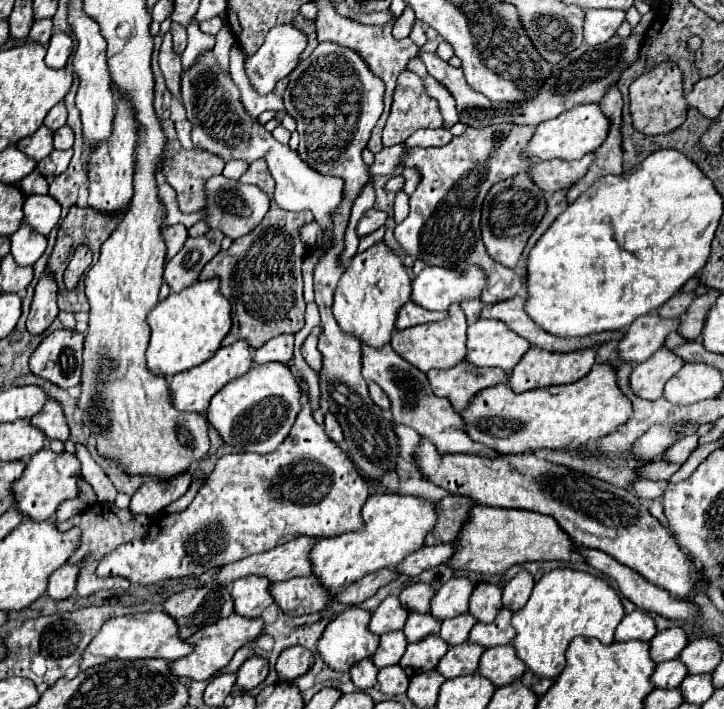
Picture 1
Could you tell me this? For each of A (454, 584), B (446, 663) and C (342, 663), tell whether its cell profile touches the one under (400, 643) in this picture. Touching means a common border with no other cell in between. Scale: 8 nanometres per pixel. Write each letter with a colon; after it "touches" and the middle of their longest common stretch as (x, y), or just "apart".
A: apart
B: apart
C: touches (377, 647)

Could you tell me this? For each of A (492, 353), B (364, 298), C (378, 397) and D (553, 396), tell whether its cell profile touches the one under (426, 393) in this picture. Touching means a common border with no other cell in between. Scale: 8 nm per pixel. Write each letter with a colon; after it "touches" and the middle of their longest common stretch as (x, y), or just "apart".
A: apart
B: touches (375, 347)
C: touches (382, 391)
D: touches (476, 440)

